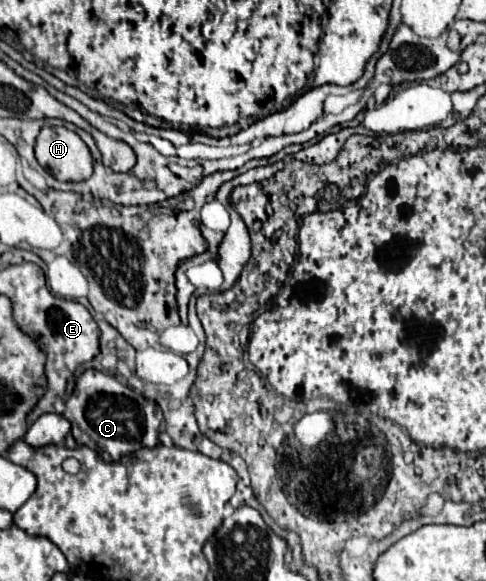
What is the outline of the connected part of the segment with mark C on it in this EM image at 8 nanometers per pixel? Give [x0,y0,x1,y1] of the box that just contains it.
[64,369,162,463]

